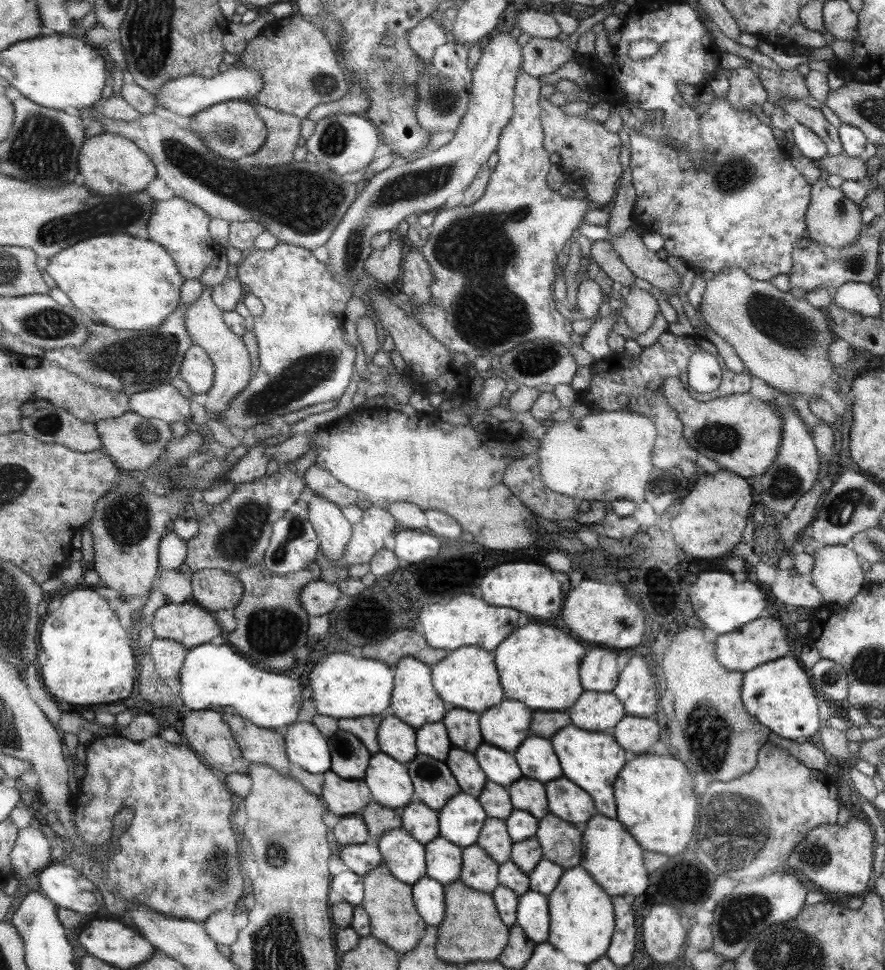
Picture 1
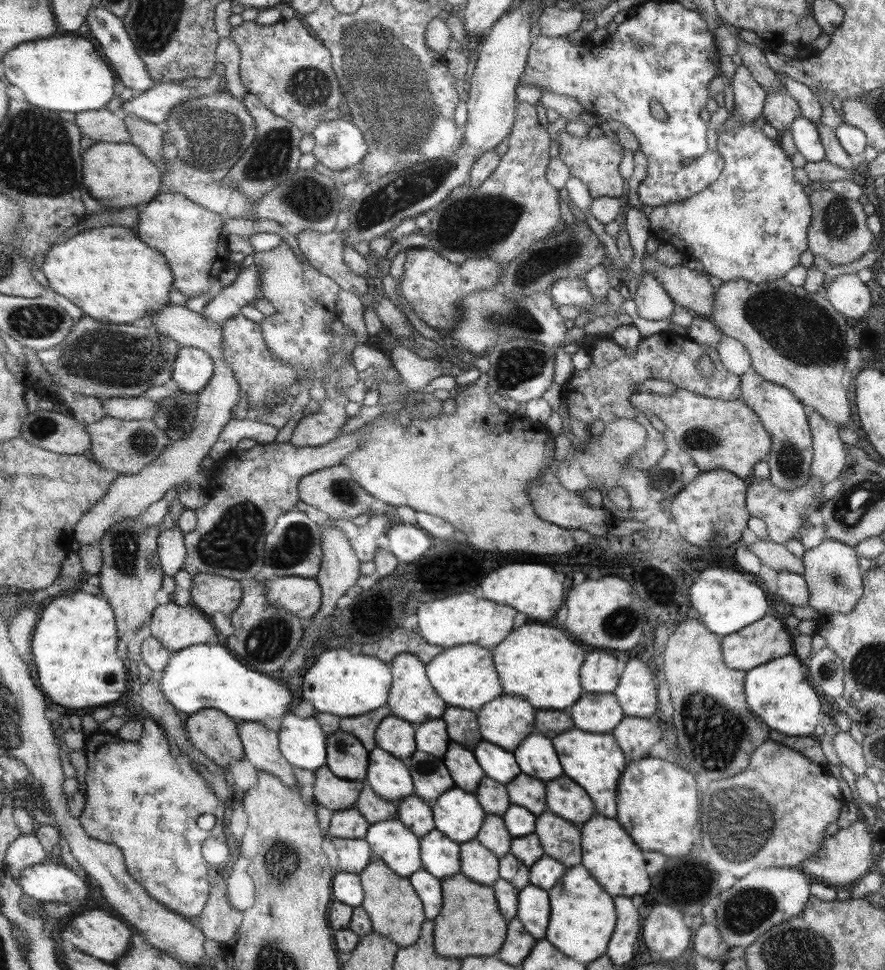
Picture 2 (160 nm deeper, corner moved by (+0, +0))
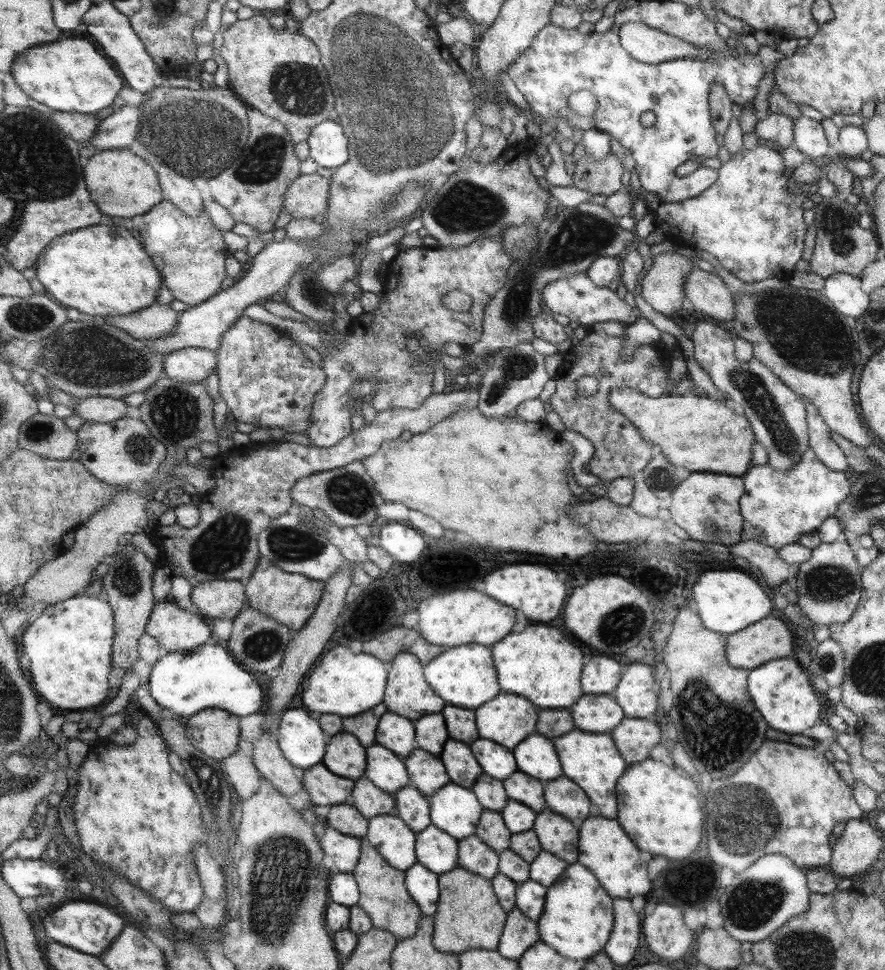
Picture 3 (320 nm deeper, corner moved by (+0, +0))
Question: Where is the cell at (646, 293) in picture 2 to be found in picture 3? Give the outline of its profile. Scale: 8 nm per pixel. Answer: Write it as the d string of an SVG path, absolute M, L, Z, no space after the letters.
M675 252L657 254L652 260L650 270L641 280L640 295L655 312L667 317L684 304L685 277L695 266L691 259Z

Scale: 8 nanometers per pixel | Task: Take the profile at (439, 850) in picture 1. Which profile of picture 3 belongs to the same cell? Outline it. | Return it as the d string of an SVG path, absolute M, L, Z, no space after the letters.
M431 824L418 833L416 853L419 863L442 875L457 866L458 841L447 831Z

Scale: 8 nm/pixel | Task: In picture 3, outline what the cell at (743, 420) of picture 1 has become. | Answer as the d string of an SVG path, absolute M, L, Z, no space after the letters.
M613 388L611 407L622 414L655 449L673 465L690 473L715 473L742 477L749 464L751 432L744 416L733 414L725 403L693 394L651 398L635 388Z

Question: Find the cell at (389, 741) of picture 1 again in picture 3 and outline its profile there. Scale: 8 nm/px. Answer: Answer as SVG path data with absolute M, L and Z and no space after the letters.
M387 712L378 724L378 745L406 759L418 748L416 723L402 715Z

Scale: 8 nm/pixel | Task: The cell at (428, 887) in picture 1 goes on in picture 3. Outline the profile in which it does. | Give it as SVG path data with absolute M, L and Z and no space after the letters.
M417 862L406 870L407 888L425 914L438 912L440 884L440 874L435 874L435 871L423 866L423 863Z

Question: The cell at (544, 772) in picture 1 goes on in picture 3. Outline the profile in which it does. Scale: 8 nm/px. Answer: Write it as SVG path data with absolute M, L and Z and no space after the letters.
M532 734L531 738L526 738L526 741L515 748L515 762L519 762L519 772L539 781L561 777L559 758L555 754L553 744L537 734Z

